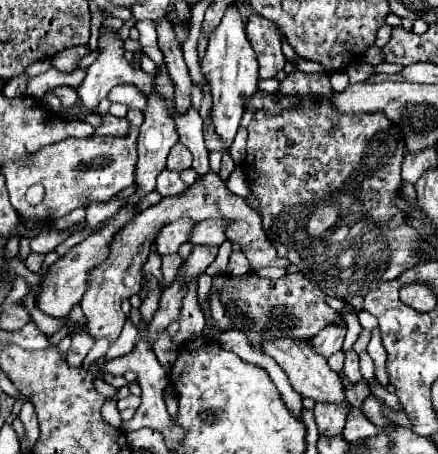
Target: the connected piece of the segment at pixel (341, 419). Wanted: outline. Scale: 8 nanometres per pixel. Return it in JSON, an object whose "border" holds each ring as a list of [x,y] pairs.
{"border":[[[316,403],[314,407],[314,419],[318,425],[318,433],[326,435],[326,437],[338,437],[344,431],[344,423],[346,423],[346,409],[338,407],[338,405],[322,405]]]}

